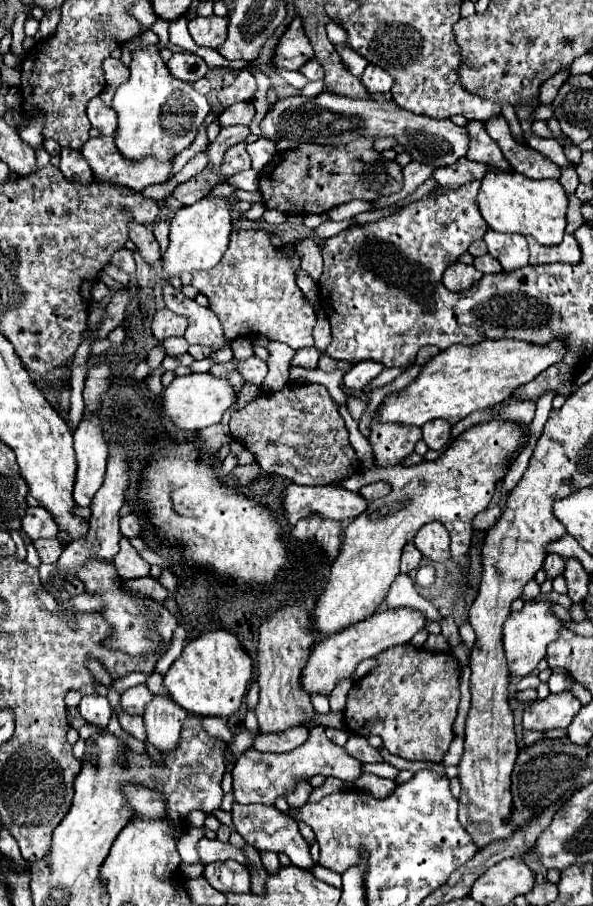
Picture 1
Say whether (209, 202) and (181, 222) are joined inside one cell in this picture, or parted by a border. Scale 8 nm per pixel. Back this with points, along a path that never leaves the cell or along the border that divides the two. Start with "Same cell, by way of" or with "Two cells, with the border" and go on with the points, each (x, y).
Same cell, by way of (195, 208)

